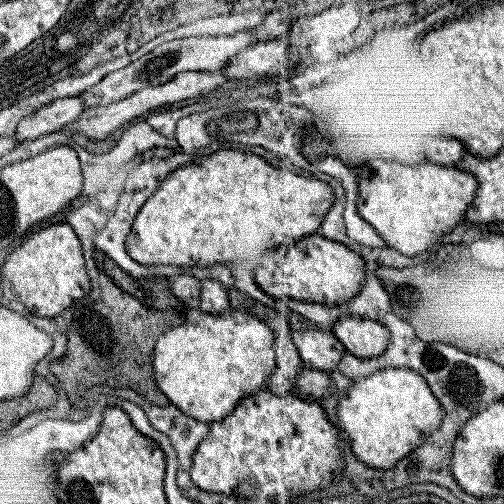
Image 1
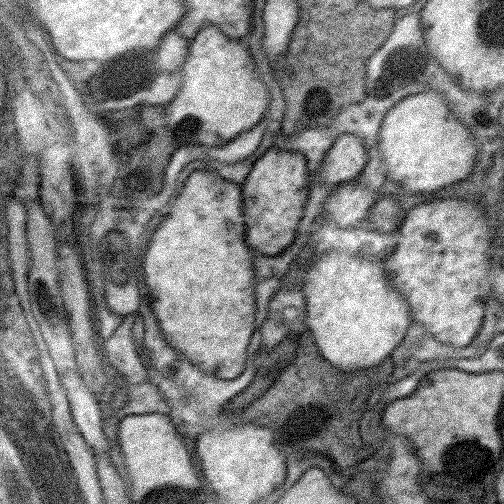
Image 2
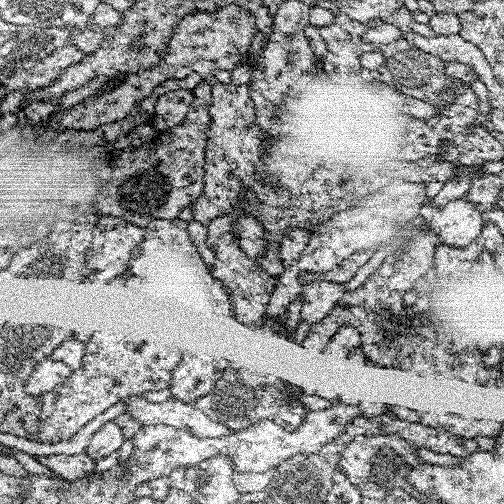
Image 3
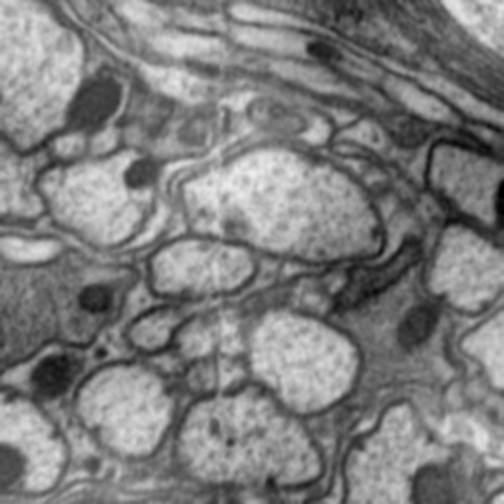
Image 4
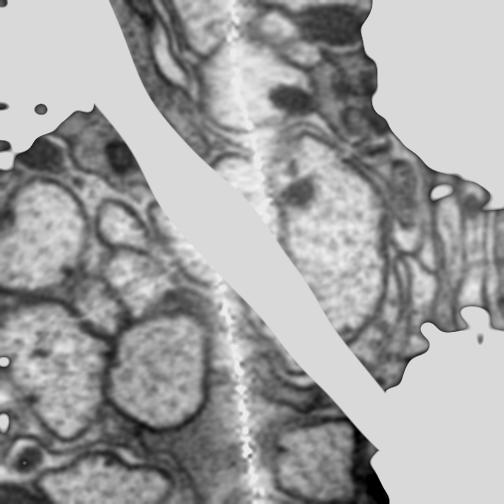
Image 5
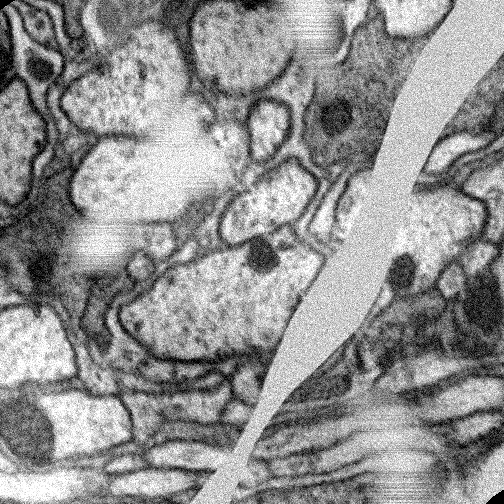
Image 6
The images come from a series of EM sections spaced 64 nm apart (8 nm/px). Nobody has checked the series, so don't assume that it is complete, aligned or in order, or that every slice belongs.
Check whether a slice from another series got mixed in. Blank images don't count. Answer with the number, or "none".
3

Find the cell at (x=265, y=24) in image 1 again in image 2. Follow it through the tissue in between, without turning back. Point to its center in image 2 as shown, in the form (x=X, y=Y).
(x=27, y=188)

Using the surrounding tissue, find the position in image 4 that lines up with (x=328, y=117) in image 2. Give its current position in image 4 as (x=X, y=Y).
(x=108, y=311)

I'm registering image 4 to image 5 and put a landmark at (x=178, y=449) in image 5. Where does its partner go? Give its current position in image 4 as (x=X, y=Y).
(x=383, y=378)

